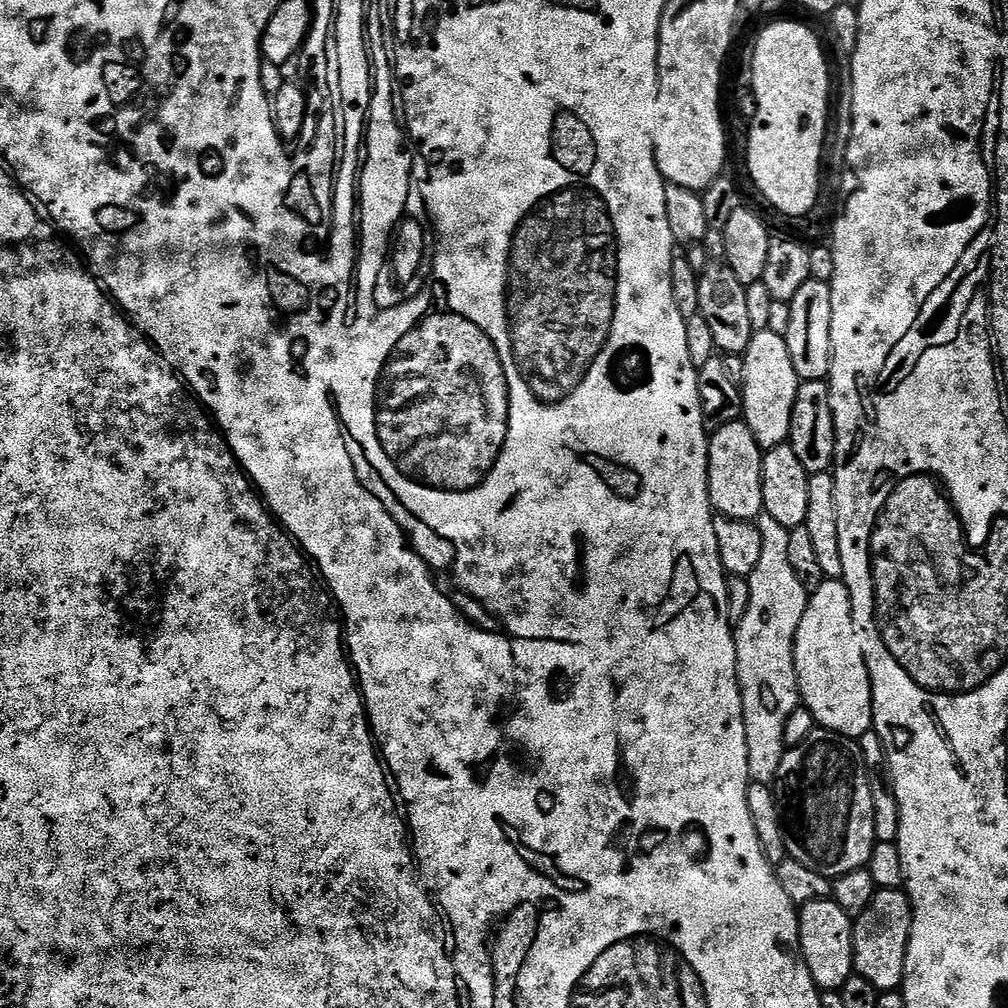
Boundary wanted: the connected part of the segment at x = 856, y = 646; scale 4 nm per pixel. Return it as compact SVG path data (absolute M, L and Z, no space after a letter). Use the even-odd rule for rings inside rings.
M825 578L817 588L811 589L808 605L802 614L802 622L798 622L794 662L803 707L808 708L815 723L823 731L836 732L839 736L846 736L854 741L859 741L861 736L873 731L872 679L868 676L860 639L856 637L852 621L852 599L843 579Z

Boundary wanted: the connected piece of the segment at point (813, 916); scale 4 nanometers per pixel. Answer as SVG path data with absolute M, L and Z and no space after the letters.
M829 898L810 902L799 909L800 955L810 970L816 987L821 990L838 990L854 974L852 962L853 917L842 910L836 901Z

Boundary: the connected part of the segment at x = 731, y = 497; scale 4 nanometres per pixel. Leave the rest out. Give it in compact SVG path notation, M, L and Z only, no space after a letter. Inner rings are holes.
M743 419L715 429L708 442L708 493L719 515L755 521L764 512L762 466L764 452Z

